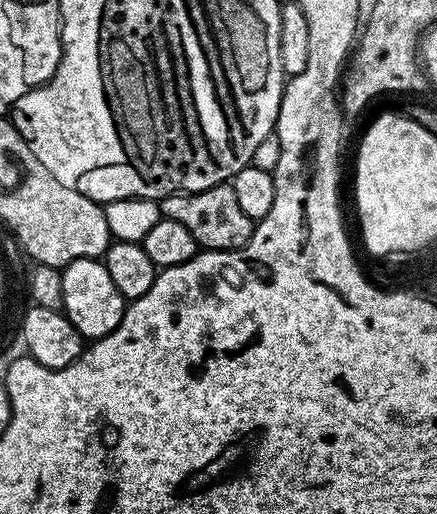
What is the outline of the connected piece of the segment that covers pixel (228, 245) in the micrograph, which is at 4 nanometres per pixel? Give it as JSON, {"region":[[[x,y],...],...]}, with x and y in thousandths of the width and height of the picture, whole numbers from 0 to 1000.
{"region":[[[529,356],[492,358],[460,374],[400,374],[394,381],[373,383],[364,399],[368,422],[407,432],[435,447],[435,455],[444,455],[444,471],[460,484],[535,490],[542,482],[561,482],[577,461],[581,432],[554,409]]]}

